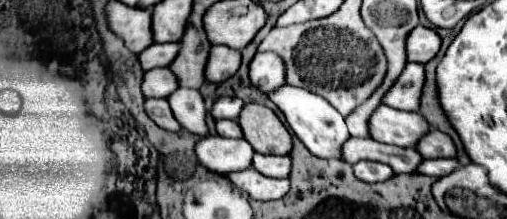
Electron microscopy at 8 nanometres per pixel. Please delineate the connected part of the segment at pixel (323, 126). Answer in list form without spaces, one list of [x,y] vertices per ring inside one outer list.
[[[283,85],[277,91],[269,93],[269,99],[283,111],[289,129],[305,143],[305,147],[313,155],[325,157],[325,159],[341,159],[341,147],[351,137],[351,133],[345,125],[343,115],[329,101],[325,101],[317,93],[311,93],[301,87],[291,87],[291,85]]]

